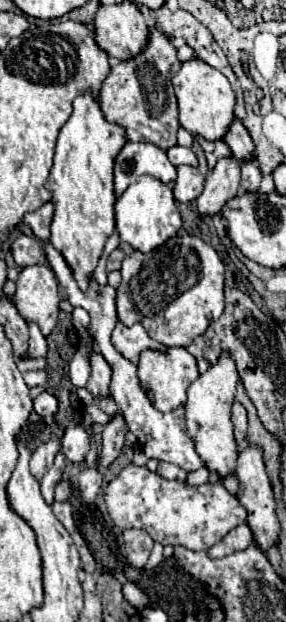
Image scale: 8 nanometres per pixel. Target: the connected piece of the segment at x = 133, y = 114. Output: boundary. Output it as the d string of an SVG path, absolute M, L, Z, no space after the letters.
M152 28L144 52L132 60L114 62L108 78L104 80L100 102L106 120L126 128L128 140L132 142L148 142L162 150L172 148L176 144L176 132L180 128L176 96L172 88L172 78L178 68L180 60L176 58L176 48L172 46L170 38Z

